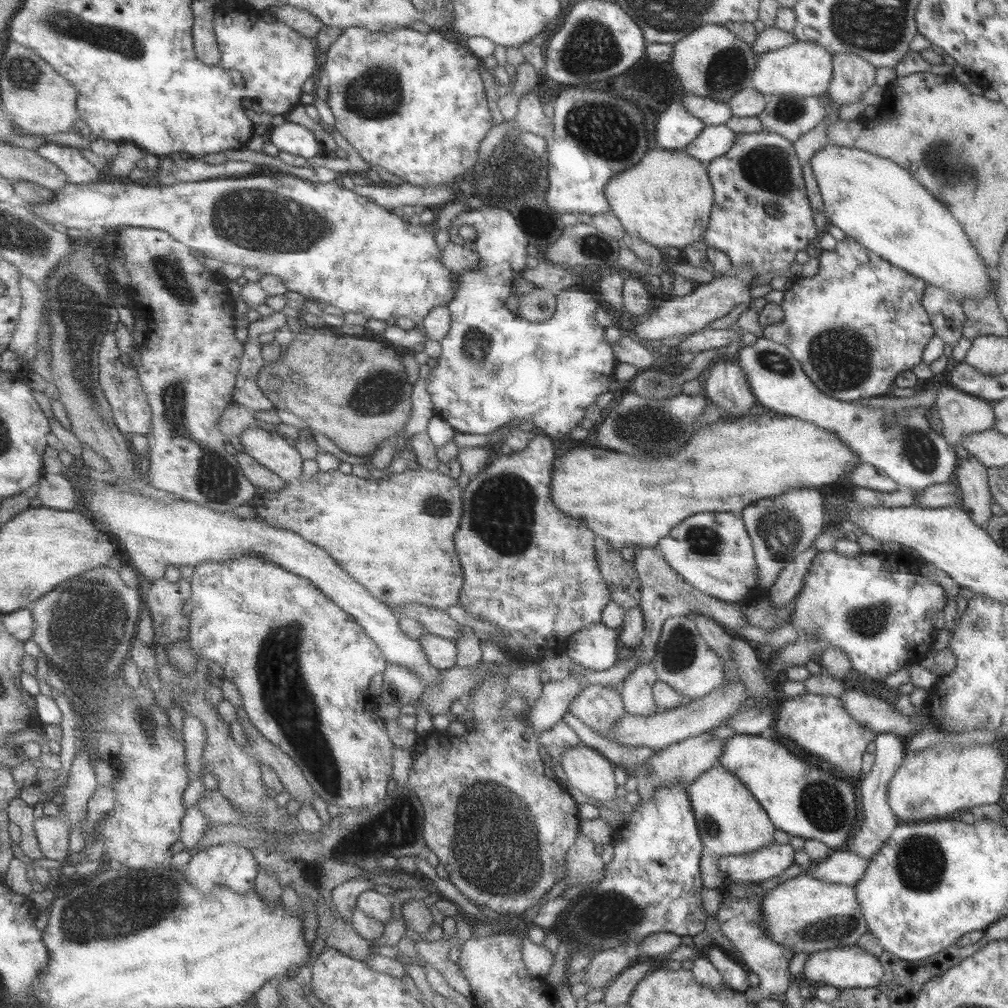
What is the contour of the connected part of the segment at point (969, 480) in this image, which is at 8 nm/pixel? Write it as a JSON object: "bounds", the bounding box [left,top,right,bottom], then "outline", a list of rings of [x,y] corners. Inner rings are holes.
{"bounds":[954,454,993,527],"outline":[[[969,454],[967,459],[958,460],[954,478],[963,494],[961,508],[978,527],[986,527],[993,517],[987,467]]]}

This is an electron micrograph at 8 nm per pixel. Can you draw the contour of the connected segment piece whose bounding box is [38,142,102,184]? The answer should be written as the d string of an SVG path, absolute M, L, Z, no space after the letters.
M44 143L38 152L63 168L74 184L88 184L100 181L100 170L78 150L78 148L59 143Z

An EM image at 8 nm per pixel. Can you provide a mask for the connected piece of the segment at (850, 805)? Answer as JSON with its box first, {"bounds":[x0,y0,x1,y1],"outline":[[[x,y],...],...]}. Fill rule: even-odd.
{"bounds":[718,733,856,850],"outline":[[[772,733],[770,734],[761,734],[761,735],[750,735],[750,734],[735,734],[730,738],[725,739],[723,744],[723,749],[721,755],[719,756],[718,764],[722,765],[726,770],[729,770],[734,776],[737,776],[745,785],[750,792],[754,795],[754,798],[758,799],[758,802],[762,805],[762,808],[768,813],[770,820],[774,823],[775,828],[778,830],[783,830],[789,835],[801,836],[802,838],[814,839],[820,842],[823,842],[825,845],[828,845],[833,850],[843,850],[847,844],[848,839],[850,839],[851,832],[854,828],[856,822],[856,805],[855,805],[855,796],[854,791],[850,788],[850,783],[844,781],[844,778],[836,777],[833,770],[824,765],[810,765],[808,761],[804,761],[798,755],[794,755],[790,750],[777,741],[777,737]]]}

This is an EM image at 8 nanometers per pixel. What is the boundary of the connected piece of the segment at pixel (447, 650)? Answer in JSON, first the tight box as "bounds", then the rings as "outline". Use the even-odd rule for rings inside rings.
{"bounds":[420,633,460,671],"outline":[[[426,633],[420,638],[420,642],[423,643],[423,648],[427,651],[434,666],[442,671],[456,668],[460,654],[456,640],[434,633]]]}

